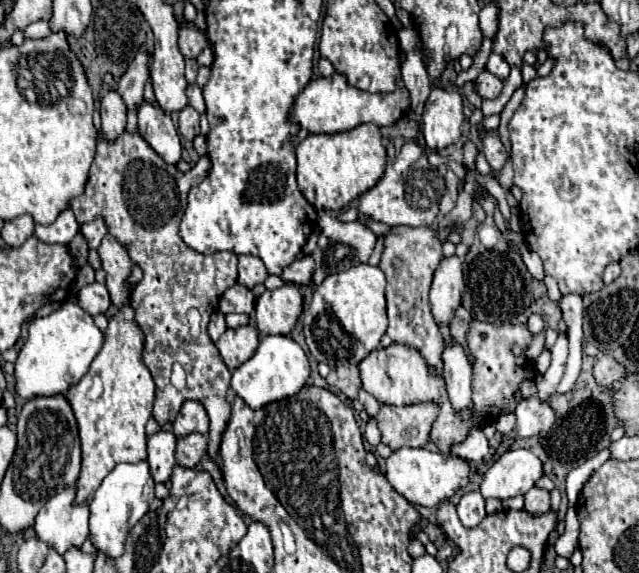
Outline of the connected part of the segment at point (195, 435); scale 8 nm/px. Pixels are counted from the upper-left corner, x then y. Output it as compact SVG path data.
M192 432L188 436L178 438L178 446L176 446L178 464L184 468L198 466L198 462L206 454L206 446L208 446L208 442L200 432Z

